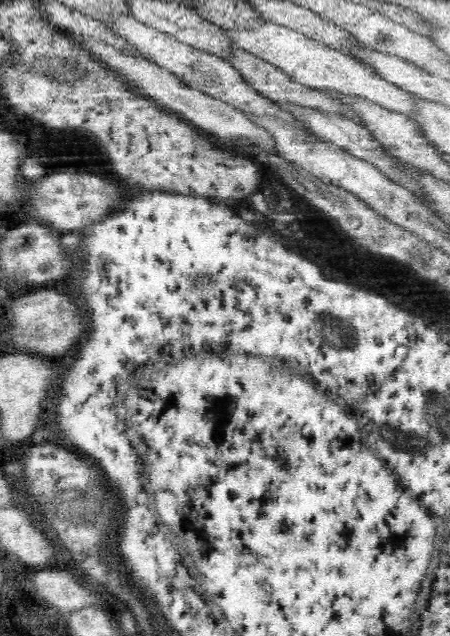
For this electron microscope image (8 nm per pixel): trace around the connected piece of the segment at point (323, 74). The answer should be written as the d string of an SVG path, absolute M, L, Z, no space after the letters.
M265 22L257 31L247 33L239 30L228 30L228 36L247 51L285 71L290 78L299 84L322 92L334 92L345 97L361 98L377 104L389 112L404 114L410 119L419 116L418 98L393 81L389 81L375 73L374 68L361 64L353 56L329 48L317 40L312 40L285 26Z

